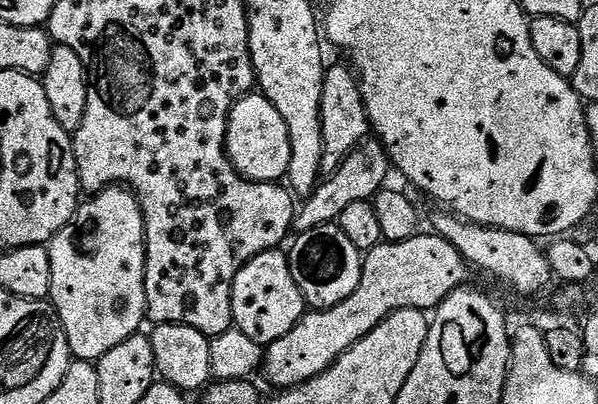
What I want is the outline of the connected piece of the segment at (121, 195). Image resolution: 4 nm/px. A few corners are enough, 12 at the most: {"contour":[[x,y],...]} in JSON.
{"contour":[[90,195],[51,239],[49,301],[72,359],[147,318],[139,199]]}

